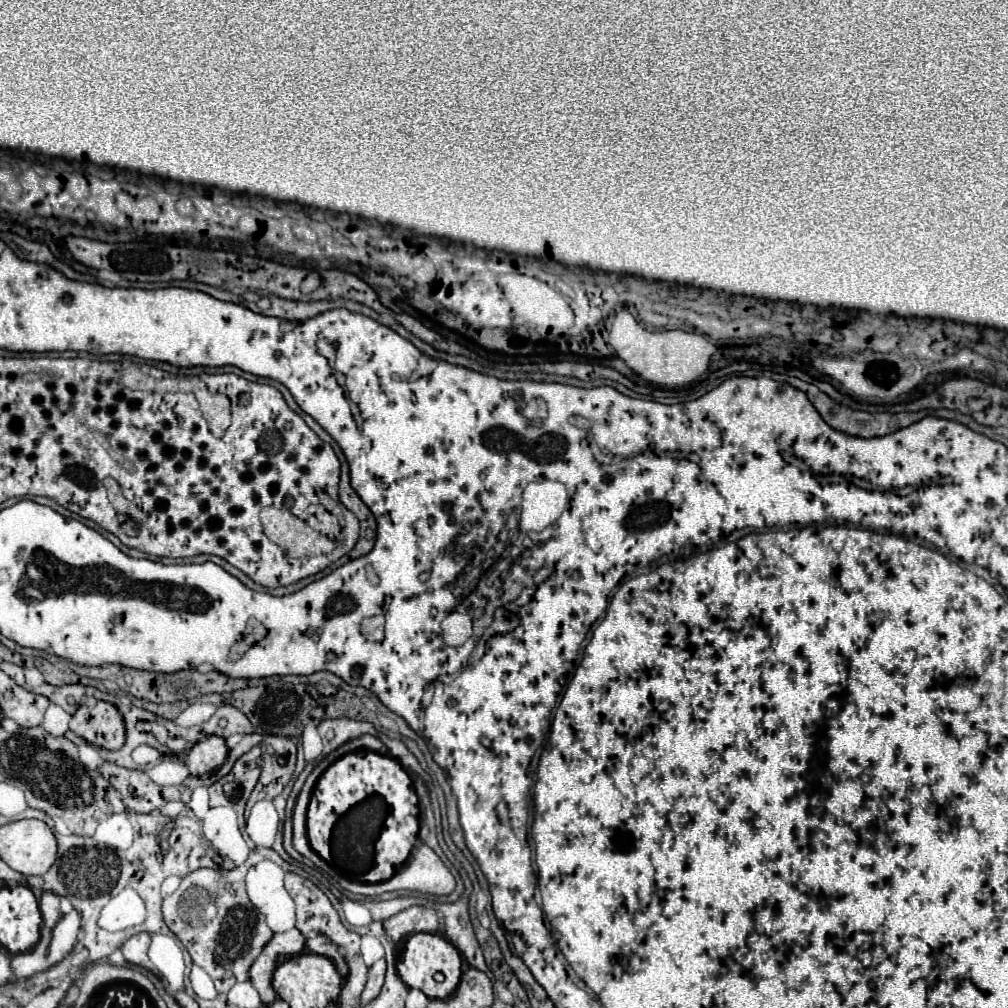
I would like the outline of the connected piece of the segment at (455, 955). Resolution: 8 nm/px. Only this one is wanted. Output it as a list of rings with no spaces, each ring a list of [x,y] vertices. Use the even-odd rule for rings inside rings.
[[[416,933],[404,947],[402,961],[396,965],[398,975],[410,989],[420,989],[430,999],[446,999],[456,991],[462,975],[462,957],[458,949],[438,933]]]

